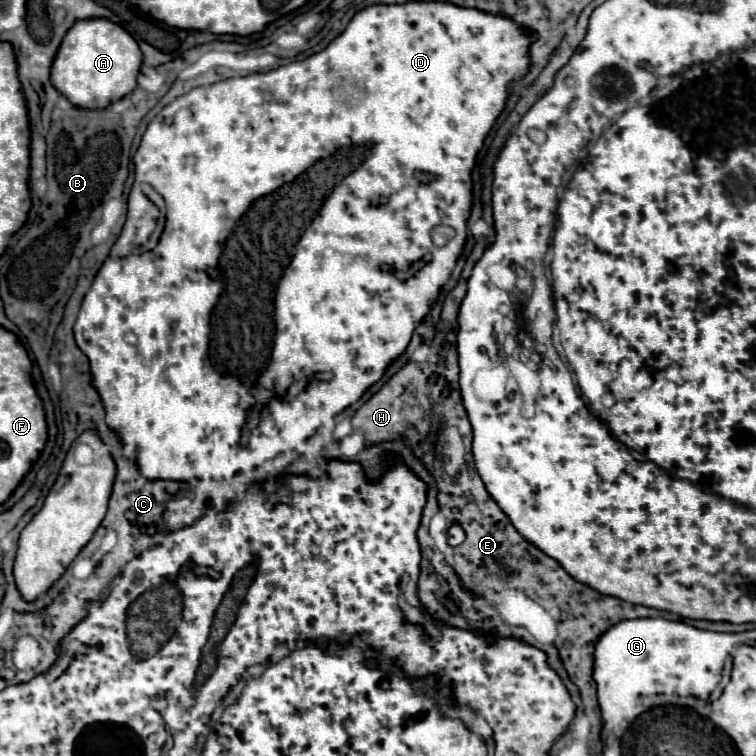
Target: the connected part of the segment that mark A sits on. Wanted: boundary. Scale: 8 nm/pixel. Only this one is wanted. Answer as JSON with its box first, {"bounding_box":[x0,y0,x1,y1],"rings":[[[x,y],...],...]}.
{"bounding_box":[50,19,142,109],"rings":[[[106,19],[82,23],[76,21],[68,29],[60,45],[60,51],[56,53],[50,81],[76,107],[88,109],[88,105],[80,105],[80,97],[94,97],[100,99],[100,105],[96,109],[106,109],[110,103],[116,103],[118,99],[134,91],[140,65],[142,65],[142,51],[126,29]]]}

